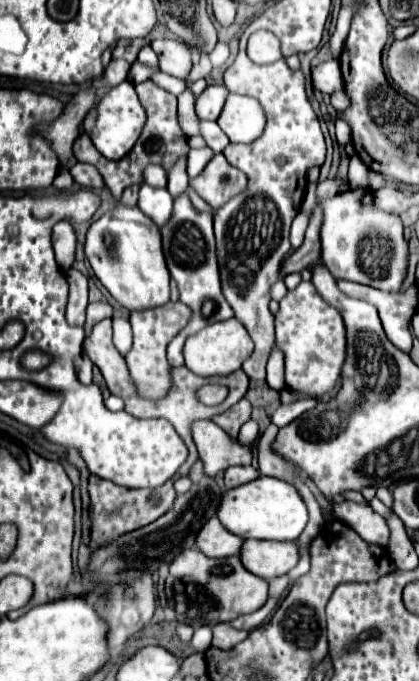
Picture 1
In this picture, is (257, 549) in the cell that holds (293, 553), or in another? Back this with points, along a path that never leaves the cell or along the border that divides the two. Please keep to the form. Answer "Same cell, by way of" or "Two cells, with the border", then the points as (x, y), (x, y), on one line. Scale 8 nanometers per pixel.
Same cell, by way of (276, 551)

